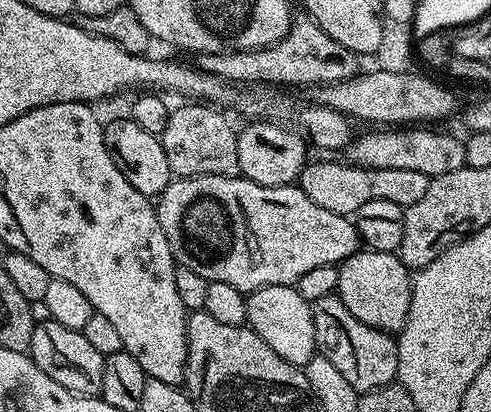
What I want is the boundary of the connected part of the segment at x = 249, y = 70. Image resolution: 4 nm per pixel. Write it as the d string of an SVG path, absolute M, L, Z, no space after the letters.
M310 17L296 18L292 22L289 33L272 47L262 47L259 51L226 51L216 55L198 56L197 66L201 71L235 83L272 83L275 87L320 87L337 81L352 79L360 74L360 60L354 51L345 49L338 41L333 41L321 25L317 25Z

